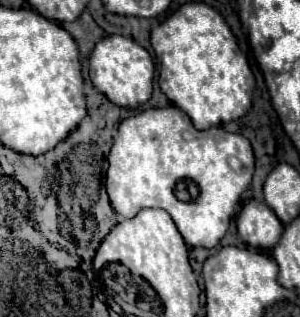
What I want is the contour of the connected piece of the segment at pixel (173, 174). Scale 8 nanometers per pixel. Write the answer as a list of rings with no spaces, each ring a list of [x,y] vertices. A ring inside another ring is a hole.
[[[178,106],[166,108],[148,108],[136,116],[130,116],[120,122],[118,136],[114,138],[106,170],[106,190],[112,202],[112,208],[122,218],[132,218],[140,208],[164,208],[176,222],[182,238],[188,246],[214,248],[220,238],[226,234],[230,218],[236,210],[240,194],[252,182],[254,172],[254,154],[248,146],[248,140],[240,134],[230,134],[220,126],[210,130],[196,130],[190,118]],[[180,180],[196,184],[196,196],[188,202],[178,200],[174,190]]]

